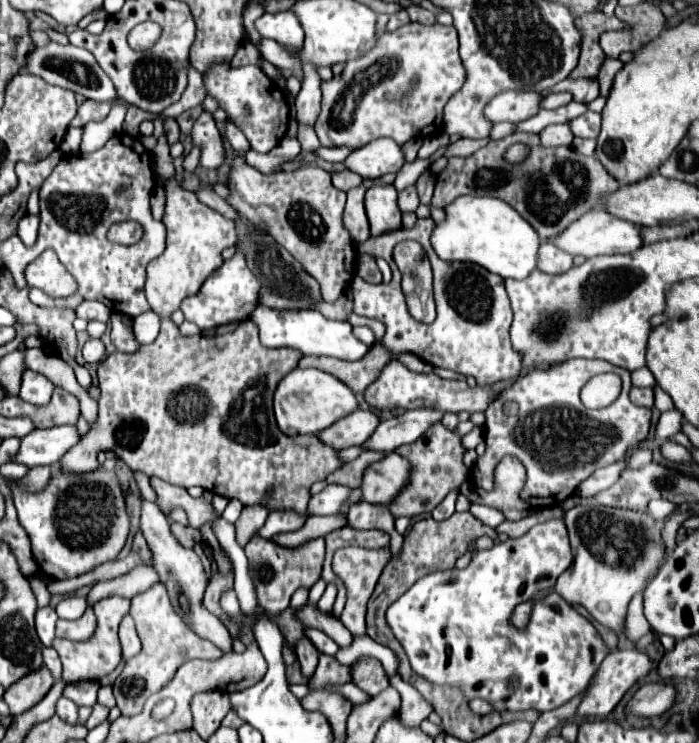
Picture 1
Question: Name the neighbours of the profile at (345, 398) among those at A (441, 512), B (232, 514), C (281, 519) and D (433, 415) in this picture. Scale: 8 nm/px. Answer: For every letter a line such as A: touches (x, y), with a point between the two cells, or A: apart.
A: apart
B: apart
C: apart
D: apart

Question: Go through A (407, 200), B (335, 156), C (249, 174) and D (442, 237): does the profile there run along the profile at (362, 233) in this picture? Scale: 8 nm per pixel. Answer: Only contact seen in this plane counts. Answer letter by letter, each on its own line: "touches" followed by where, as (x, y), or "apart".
A: apart
B: apart
C: touches (343, 221)
D: apart

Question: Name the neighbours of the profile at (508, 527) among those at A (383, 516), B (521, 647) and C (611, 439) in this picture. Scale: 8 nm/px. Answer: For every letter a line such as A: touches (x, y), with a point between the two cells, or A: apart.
A: apart
B: touches (533, 526)
C: touches (545, 507)

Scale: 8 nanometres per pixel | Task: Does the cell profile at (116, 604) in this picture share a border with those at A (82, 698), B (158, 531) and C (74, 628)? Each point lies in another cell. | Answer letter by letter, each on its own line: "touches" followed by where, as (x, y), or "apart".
A: touches (83, 680)
B: apart
C: touches (90, 636)

